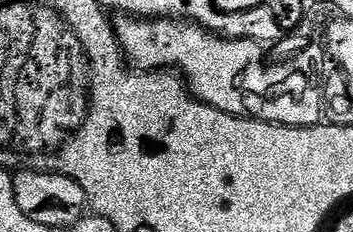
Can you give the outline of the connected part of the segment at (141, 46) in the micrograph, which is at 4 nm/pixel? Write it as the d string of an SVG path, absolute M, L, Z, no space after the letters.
M128 17L117 22L117 37L125 58L145 71L179 71L186 78L193 98L205 101L218 111L239 114L240 80L244 77L242 62L254 40L227 38L211 33L195 22L183 19L141 19Z

